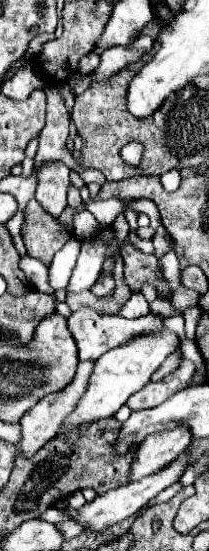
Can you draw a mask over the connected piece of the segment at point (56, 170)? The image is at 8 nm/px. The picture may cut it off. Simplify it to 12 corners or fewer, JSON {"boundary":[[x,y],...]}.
{"boundary":[[65,164],[37,170],[35,200],[47,214],[67,208]]}

